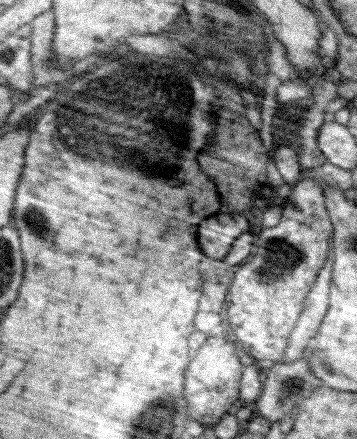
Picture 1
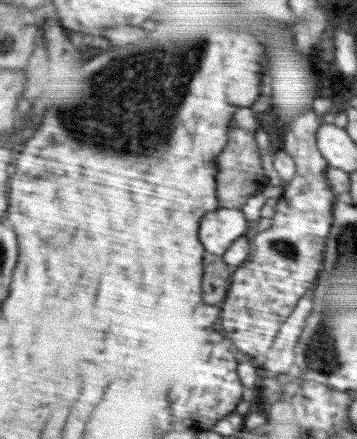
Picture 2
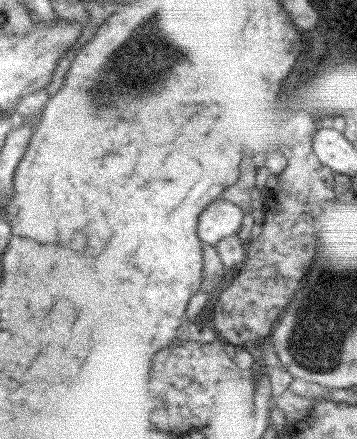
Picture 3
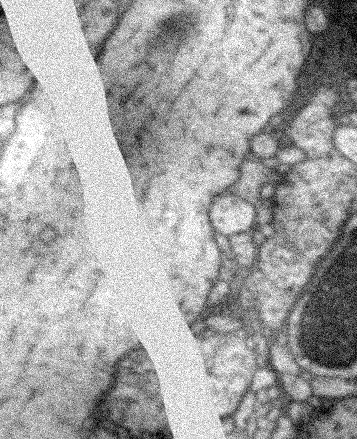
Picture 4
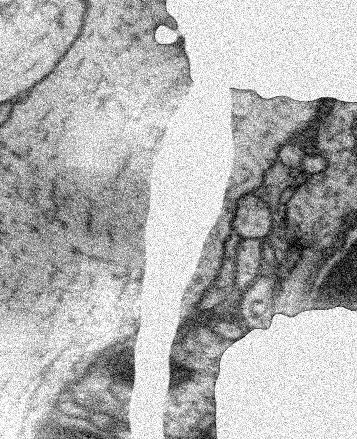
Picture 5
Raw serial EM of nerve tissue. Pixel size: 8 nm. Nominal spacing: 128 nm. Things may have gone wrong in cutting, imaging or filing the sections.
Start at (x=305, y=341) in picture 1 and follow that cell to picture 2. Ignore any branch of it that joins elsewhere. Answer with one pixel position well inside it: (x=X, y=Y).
(x=280, y=357)

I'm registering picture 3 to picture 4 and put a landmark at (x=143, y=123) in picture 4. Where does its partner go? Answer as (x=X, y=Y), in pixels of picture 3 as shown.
(x=123, y=128)

